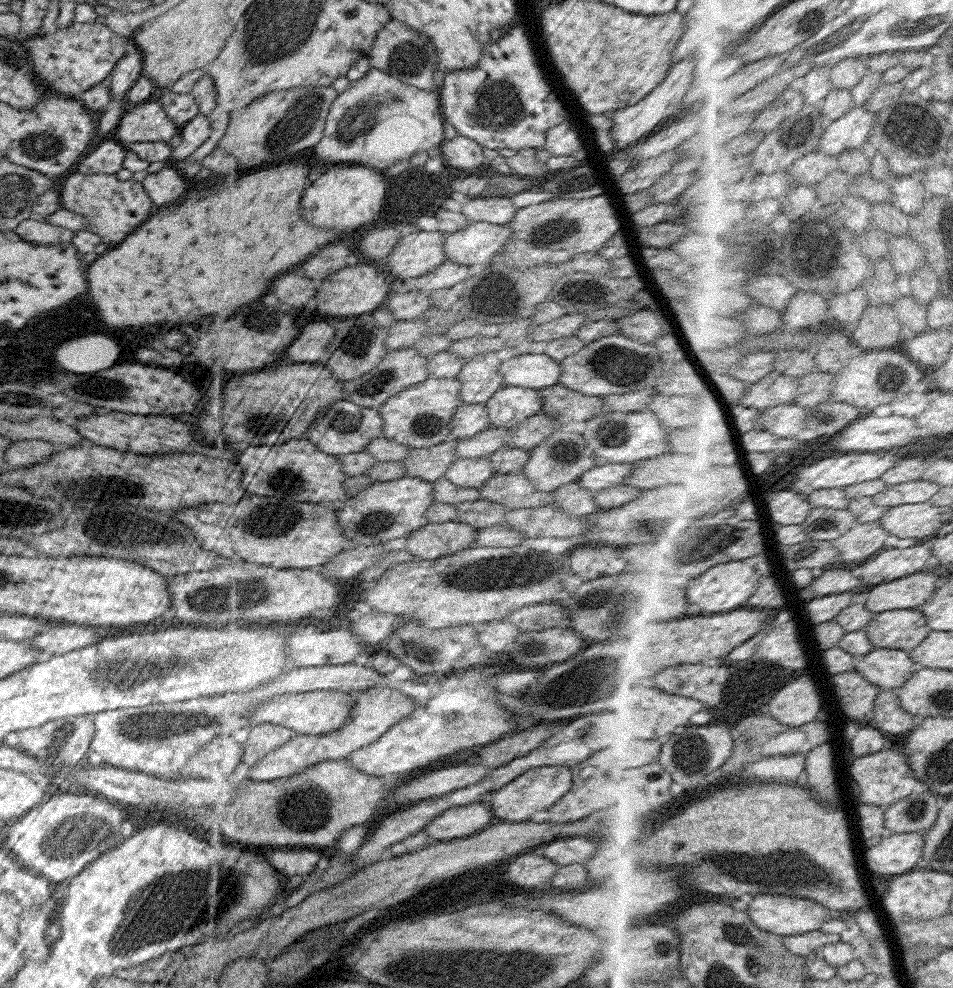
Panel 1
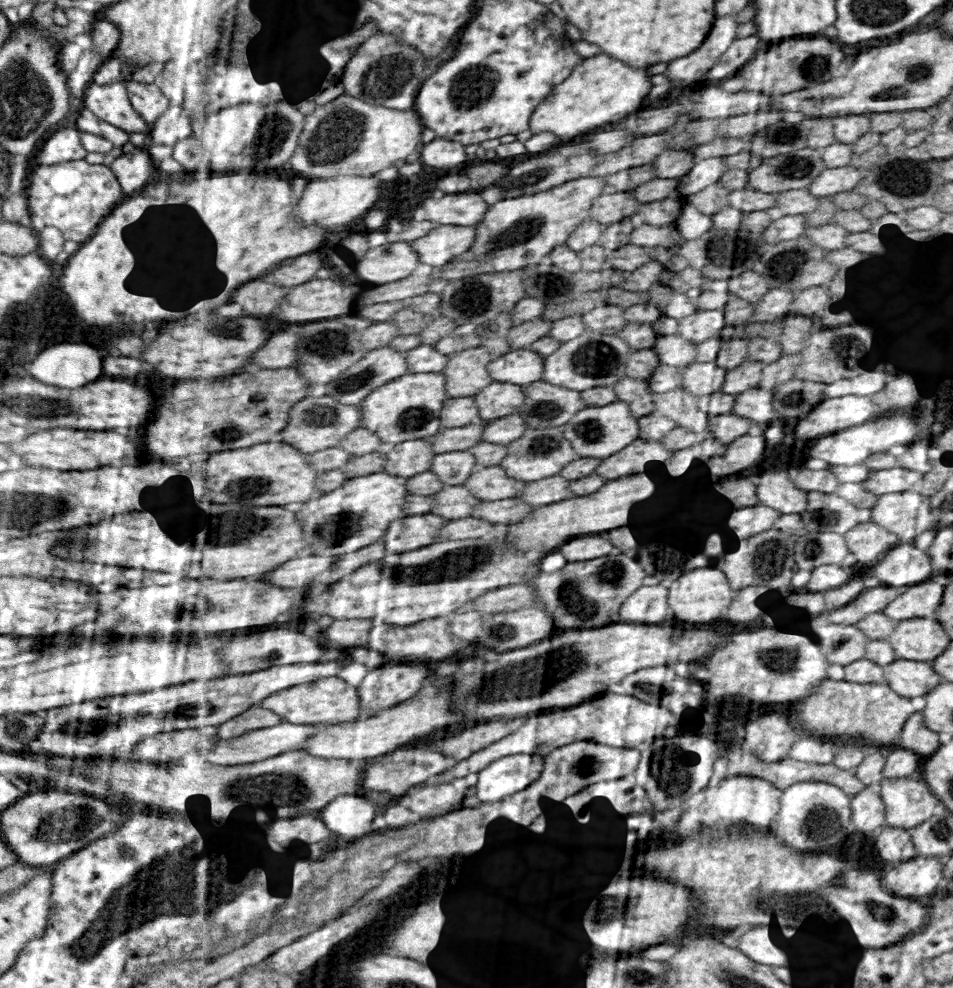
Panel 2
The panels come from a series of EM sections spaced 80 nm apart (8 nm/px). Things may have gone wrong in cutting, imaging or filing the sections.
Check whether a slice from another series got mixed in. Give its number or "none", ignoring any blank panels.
none

